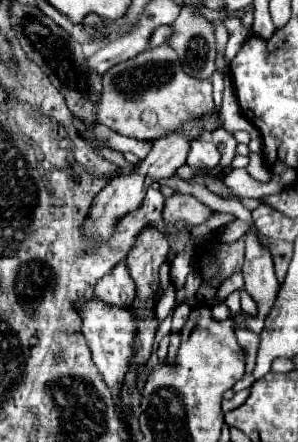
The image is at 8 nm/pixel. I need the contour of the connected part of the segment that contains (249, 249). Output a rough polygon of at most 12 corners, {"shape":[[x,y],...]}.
{"shape":[[255,229],[245,237],[245,291],[259,307],[239,323],[261,333],[279,291],[271,253]]}

